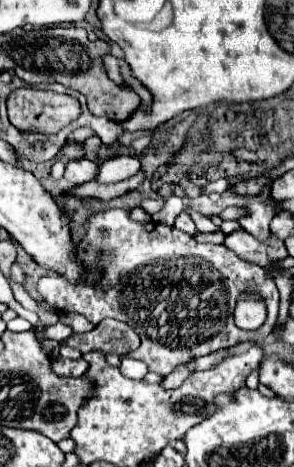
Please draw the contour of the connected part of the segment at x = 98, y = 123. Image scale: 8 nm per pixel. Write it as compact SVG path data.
M59 83L56 84L55 88L57 91L60 90L65 94L75 96L75 98L81 102L81 116L77 118L77 128L79 128L79 126L89 126L89 128L93 128L93 130L97 132L97 136L103 140L103 144L113 144L113 142L117 140L117 136L123 134L123 130L121 130L119 124L115 124L115 122L111 122L111 120L107 120L107 118L97 118L97 116L89 114L89 110L87 110L87 106L85 106L85 98L83 98L79 92L65 89Z

